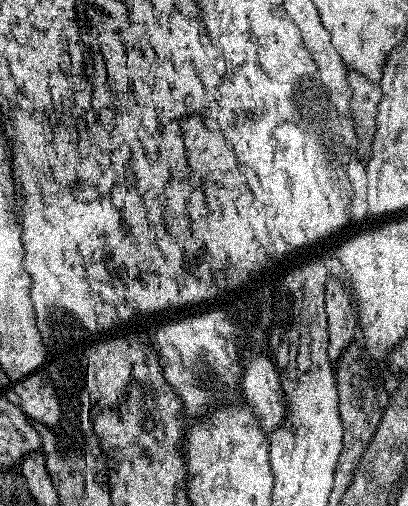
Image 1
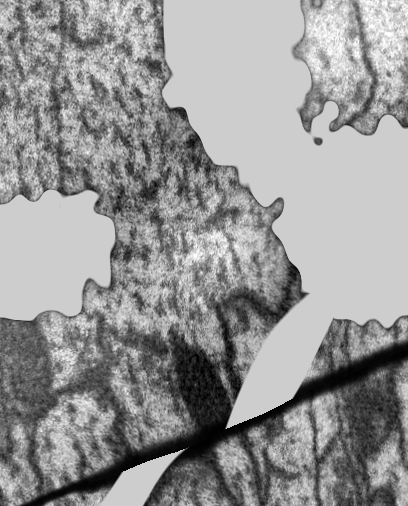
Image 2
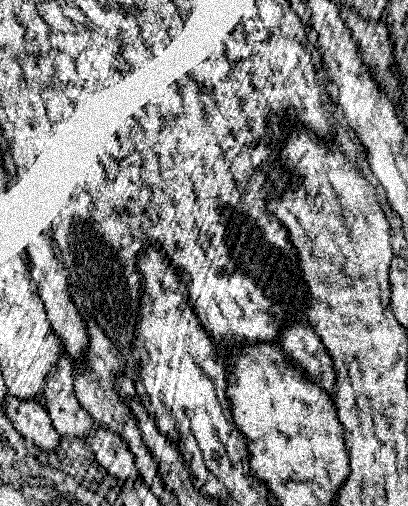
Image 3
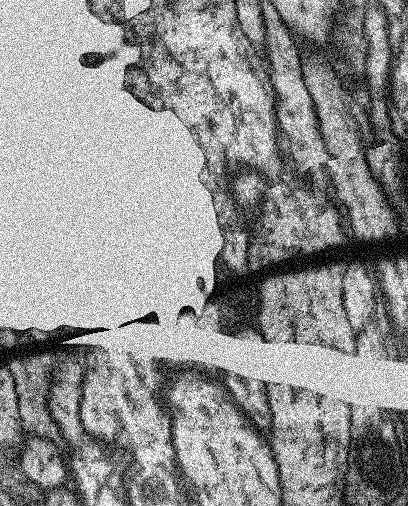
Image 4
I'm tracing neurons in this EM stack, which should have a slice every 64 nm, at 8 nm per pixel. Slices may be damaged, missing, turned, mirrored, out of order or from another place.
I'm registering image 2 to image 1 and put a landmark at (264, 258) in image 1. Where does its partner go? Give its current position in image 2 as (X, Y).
(211, 318)

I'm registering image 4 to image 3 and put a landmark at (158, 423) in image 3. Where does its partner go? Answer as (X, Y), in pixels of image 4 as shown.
(95, 444)

